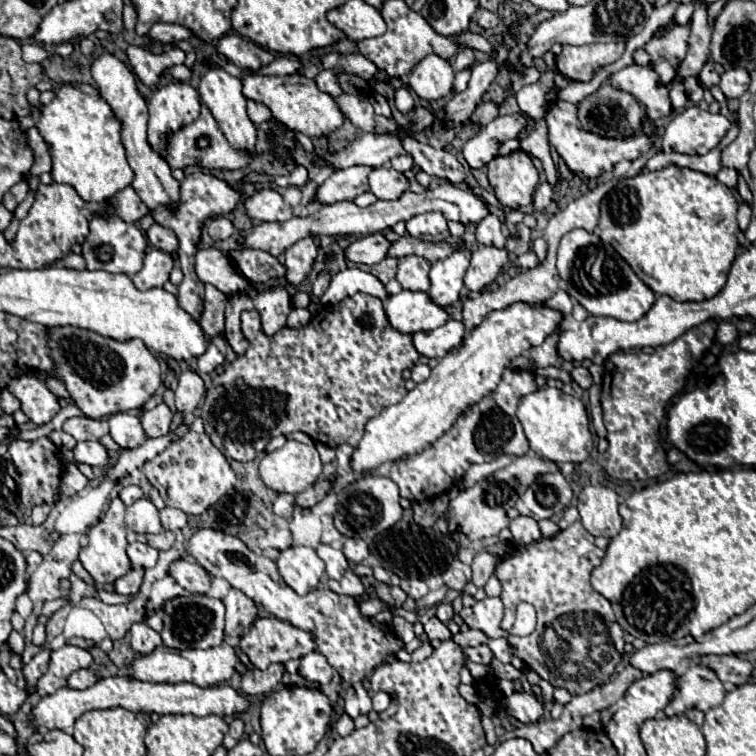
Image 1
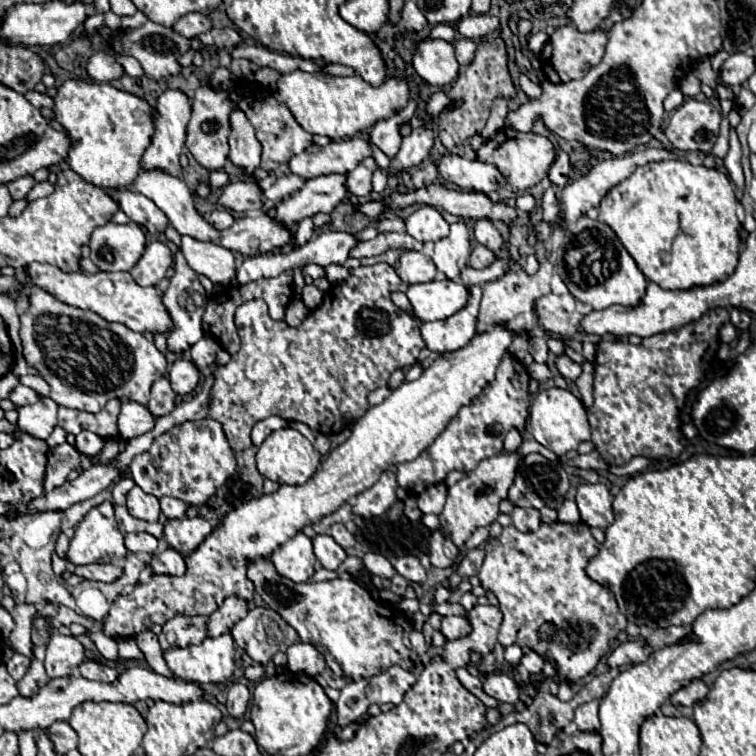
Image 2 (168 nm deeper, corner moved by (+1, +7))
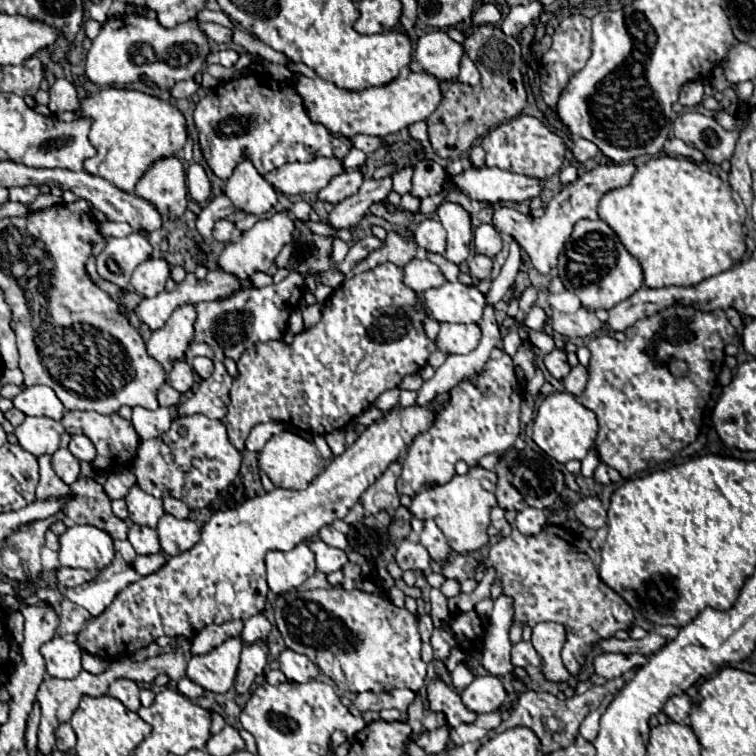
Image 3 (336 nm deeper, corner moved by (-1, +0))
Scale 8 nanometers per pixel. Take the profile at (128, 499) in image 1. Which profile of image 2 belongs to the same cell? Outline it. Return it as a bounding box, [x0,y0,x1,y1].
[112,477,134,505]

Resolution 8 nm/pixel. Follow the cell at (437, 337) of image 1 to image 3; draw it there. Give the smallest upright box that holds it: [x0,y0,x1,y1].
[436,324,480,354]

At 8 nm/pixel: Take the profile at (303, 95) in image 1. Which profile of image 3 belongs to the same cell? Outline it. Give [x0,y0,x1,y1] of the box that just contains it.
[294,72,442,138]

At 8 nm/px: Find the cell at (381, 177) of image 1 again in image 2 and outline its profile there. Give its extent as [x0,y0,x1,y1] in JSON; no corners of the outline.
[346,157,378,197]

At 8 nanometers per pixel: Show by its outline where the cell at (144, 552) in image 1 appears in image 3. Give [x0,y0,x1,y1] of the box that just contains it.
[128,524,160,554]

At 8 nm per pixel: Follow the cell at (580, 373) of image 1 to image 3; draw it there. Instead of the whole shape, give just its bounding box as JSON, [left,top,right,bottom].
[544,350,570,380]

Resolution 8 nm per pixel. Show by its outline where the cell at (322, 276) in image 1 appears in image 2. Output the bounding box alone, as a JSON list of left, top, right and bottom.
[302,285,322,311]

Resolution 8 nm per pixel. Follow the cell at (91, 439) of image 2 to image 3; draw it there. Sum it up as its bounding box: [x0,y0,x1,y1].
[68,436,96,462]

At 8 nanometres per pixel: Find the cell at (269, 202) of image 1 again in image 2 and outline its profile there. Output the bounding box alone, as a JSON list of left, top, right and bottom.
[218,181,262,211]

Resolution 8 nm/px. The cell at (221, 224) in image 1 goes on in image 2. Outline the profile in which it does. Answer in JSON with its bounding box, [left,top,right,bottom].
[208,207,234,229]

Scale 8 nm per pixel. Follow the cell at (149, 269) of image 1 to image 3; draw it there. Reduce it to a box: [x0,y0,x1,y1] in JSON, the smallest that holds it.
[130,258,170,298]

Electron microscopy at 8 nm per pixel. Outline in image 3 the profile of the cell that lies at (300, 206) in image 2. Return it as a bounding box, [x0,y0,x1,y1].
[218,212,296,278]

